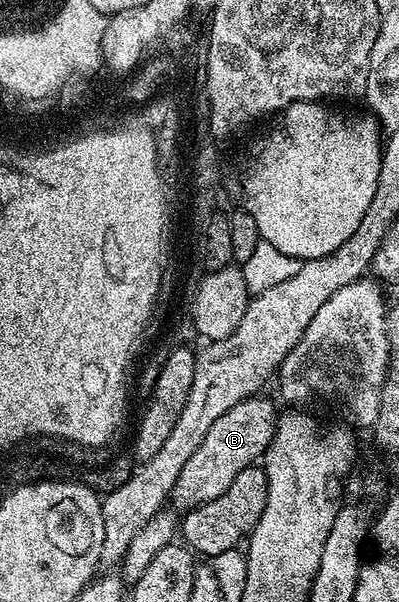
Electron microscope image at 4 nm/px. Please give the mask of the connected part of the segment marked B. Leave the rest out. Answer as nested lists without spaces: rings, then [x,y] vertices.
[[[262,397],[245,398],[240,404],[228,408],[224,416],[212,420],[212,428],[208,428],[200,448],[192,452],[188,464],[184,464],[180,476],[176,476],[172,495],[175,511],[195,510],[197,506],[208,504],[208,500],[216,500],[216,496],[224,496],[224,492],[232,488],[232,480],[236,480],[244,468],[255,465],[265,455],[274,429],[278,427],[280,414],[274,411],[268,399]]]

